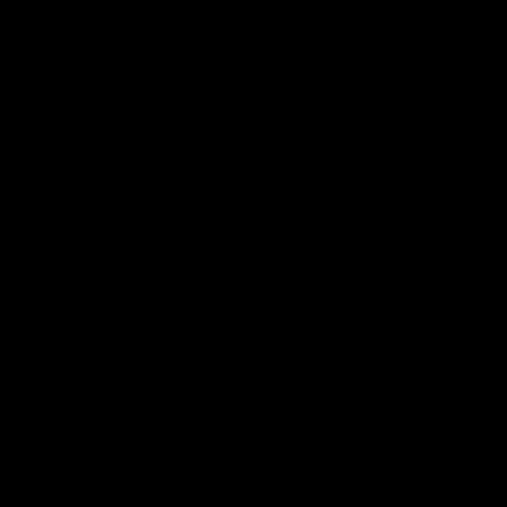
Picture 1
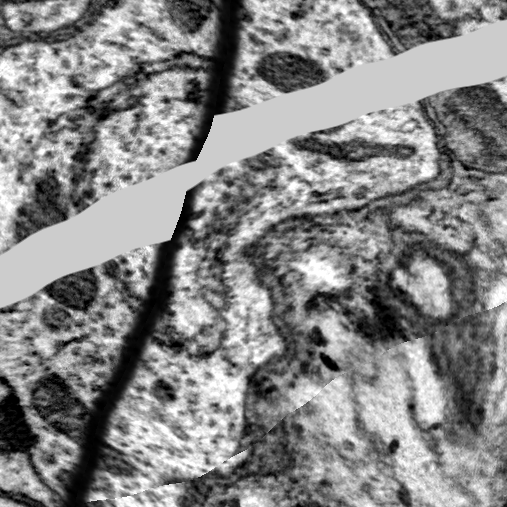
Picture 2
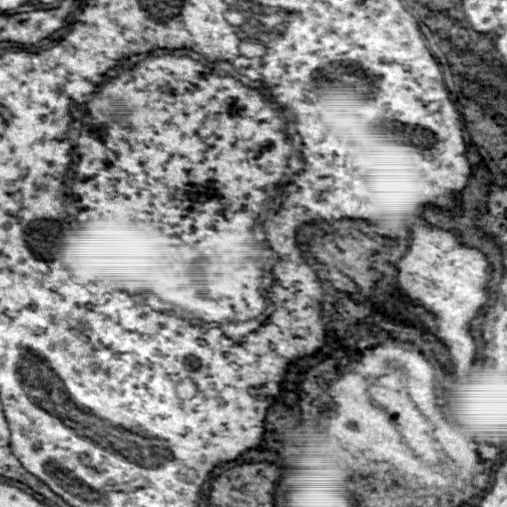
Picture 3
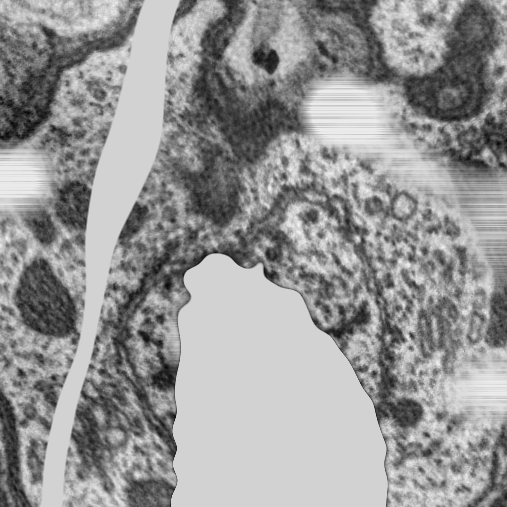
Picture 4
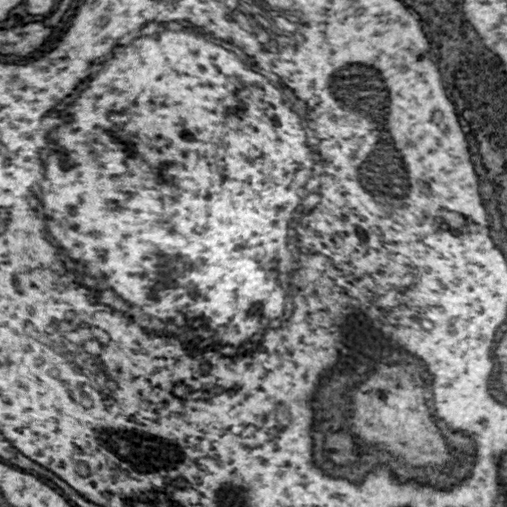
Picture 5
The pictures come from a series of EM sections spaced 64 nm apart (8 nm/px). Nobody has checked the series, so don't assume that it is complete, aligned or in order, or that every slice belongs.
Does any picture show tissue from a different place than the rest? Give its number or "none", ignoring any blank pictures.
none

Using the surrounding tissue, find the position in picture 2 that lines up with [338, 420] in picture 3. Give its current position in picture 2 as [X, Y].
[334, 438]

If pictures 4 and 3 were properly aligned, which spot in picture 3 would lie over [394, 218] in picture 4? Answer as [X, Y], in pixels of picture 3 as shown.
[184, 374]

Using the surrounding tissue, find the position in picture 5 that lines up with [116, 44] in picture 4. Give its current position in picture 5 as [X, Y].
[485, 331]

